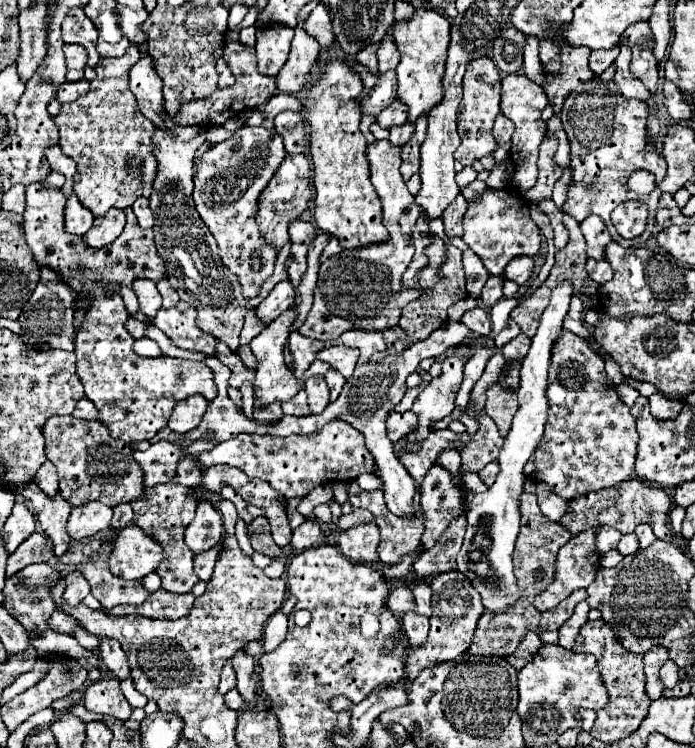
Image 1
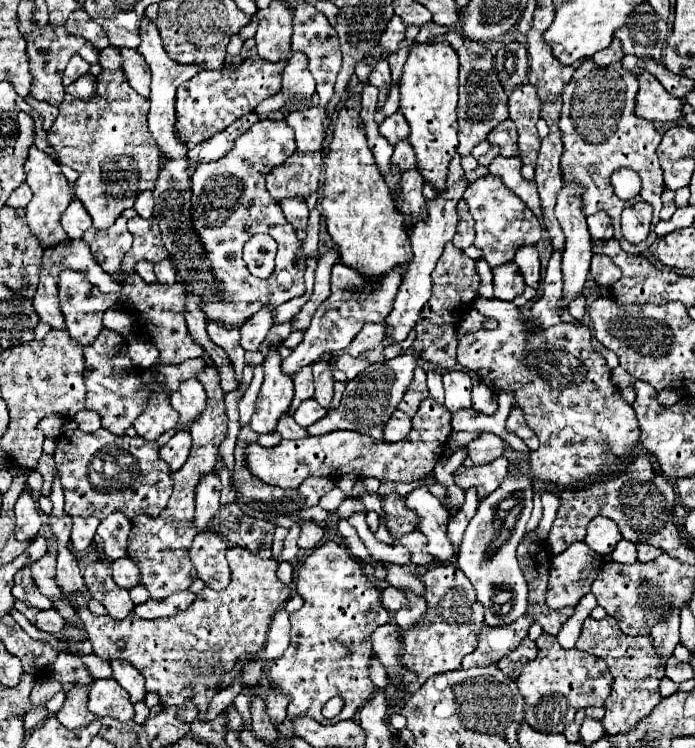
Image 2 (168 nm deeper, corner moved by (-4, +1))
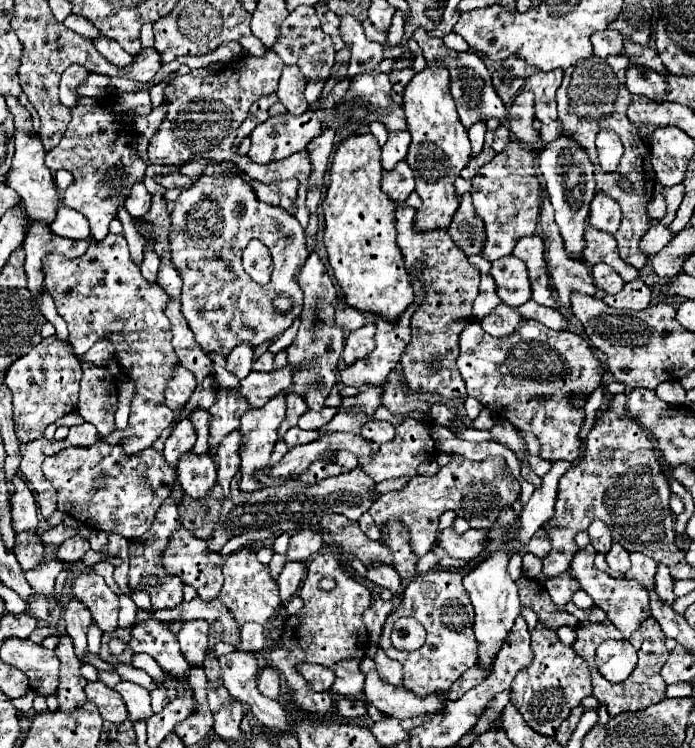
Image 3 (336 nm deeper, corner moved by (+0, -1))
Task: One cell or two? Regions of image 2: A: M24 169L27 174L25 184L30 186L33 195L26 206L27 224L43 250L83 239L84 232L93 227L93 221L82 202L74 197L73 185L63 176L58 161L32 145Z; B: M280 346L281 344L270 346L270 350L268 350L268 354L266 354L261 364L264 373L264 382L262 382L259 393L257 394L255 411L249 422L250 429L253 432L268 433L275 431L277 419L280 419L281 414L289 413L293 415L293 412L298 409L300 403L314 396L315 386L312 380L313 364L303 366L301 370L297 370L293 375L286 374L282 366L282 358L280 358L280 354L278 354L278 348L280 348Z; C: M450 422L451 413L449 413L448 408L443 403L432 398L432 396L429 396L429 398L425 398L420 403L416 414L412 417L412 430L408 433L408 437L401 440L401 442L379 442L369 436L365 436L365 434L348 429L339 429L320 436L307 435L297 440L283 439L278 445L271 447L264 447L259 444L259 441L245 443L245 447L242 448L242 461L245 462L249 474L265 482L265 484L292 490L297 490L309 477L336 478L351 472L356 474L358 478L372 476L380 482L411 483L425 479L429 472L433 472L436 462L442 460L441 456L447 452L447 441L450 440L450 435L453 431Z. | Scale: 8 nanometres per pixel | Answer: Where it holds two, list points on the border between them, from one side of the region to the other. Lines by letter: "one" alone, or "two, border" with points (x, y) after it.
A: two, border (73, 196), (60, 217), (61, 227), (71, 239)
B: two, border (291, 375), (293, 395), (290, 407), (287, 410), (288, 412)
C: one

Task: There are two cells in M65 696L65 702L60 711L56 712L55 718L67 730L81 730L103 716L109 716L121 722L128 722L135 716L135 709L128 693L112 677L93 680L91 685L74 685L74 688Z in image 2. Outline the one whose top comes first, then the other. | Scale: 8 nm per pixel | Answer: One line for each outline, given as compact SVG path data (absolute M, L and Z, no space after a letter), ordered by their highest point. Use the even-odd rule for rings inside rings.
M112 677L93 680L89 685L87 707L96 716L109 716L121 722L128 722L135 716L128 693Z
M74 685L65 696L62 708L55 714L55 718L65 729L81 730L99 719L99 716L88 711L89 685Z

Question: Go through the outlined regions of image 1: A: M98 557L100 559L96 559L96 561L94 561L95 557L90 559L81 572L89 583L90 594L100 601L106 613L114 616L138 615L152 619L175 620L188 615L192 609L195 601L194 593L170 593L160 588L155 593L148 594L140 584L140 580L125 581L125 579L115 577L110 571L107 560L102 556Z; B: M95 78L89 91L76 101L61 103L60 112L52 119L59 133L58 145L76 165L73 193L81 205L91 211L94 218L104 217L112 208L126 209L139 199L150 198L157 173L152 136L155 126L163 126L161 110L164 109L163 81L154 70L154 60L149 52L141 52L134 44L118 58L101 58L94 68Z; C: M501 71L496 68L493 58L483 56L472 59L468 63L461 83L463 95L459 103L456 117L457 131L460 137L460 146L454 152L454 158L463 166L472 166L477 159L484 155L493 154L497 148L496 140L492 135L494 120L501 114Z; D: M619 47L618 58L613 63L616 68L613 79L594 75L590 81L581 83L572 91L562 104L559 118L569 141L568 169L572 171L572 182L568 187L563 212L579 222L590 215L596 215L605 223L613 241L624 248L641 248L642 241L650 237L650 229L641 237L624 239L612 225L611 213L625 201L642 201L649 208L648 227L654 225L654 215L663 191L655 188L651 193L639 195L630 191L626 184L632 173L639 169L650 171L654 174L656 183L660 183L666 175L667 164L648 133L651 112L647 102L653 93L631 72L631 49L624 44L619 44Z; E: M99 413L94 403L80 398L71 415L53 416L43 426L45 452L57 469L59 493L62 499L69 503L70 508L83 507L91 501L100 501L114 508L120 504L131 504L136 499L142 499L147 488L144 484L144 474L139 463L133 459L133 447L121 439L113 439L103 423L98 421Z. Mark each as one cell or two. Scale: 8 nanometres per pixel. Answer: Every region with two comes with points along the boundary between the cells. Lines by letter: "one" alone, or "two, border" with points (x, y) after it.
A: two, border (151, 594), (139, 604), (123, 603), (105, 610)
B: two, border (141, 52), (140, 57), (128, 71), (128, 87), (135, 99), (136, 106), (155, 125)
C: one
D: two, border (613, 79), (619, 91), (626, 98), (638, 98), (646, 102)
E: two, border (71, 415), (86, 420), (97, 420)

